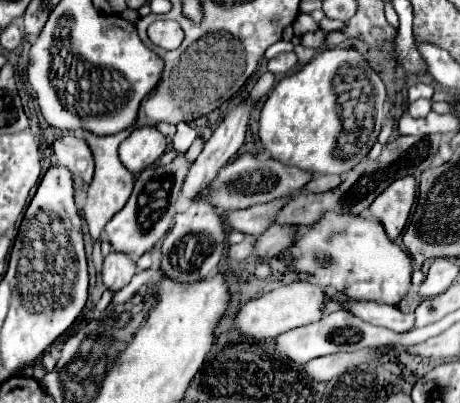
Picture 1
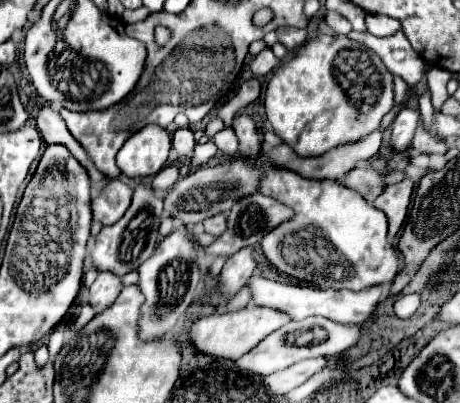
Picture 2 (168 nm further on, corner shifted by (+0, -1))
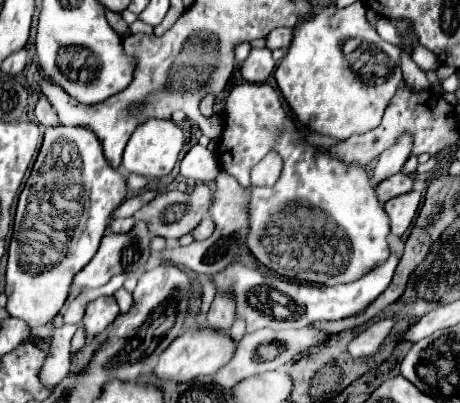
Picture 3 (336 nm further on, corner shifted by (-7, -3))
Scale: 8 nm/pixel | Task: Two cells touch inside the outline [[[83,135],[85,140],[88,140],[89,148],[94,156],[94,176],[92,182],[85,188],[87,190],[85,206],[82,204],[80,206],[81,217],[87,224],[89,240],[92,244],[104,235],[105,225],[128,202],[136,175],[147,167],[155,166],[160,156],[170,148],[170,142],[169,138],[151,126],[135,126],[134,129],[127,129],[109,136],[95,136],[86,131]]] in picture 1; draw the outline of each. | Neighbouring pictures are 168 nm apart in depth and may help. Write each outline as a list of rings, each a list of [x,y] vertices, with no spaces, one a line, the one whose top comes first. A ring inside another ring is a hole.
[[[151,126],[134,127],[121,142],[118,155],[121,163],[133,175],[138,175],[147,167],[155,166],[170,148],[169,138]]]
[[[127,129],[124,132],[109,136],[95,136],[90,132],[83,132],[84,138],[88,140],[89,148],[94,156],[94,176],[92,182],[85,188],[87,190],[85,206],[82,206],[82,204],[80,206],[81,217],[83,217],[83,222],[87,224],[91,244],[104,235],[105,225],[109,223],[114,214],[123,209],[123,206],[131,197],[136,175],[133,175],[123,166],[118,155],[119,145],[131,132],[132,129]]]

